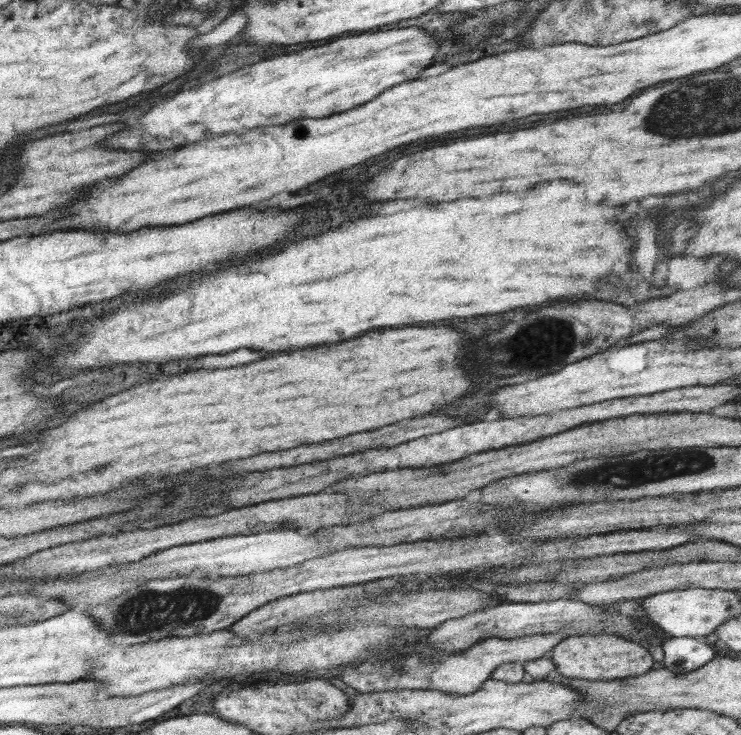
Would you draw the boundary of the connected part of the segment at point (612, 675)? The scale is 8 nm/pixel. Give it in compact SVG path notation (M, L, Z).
M610 634L566 637L554 646L549 657L556 668L556 674L587 681L614 681L637 677L650 671L654 663L646 647Z

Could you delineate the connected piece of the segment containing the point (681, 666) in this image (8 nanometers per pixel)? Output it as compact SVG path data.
M670 637L661 646L664 649L664 669L674 674L700 669L720 653L716 647L696 637Z

